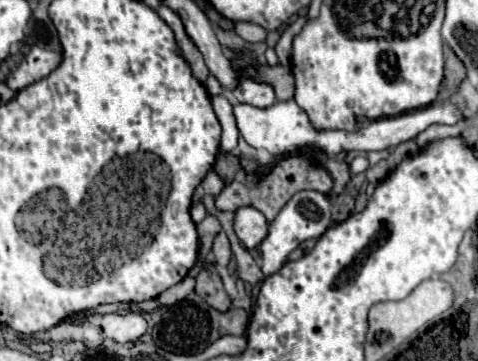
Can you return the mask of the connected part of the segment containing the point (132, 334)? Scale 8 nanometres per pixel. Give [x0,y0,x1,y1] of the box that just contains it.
[101,311,147,343]

